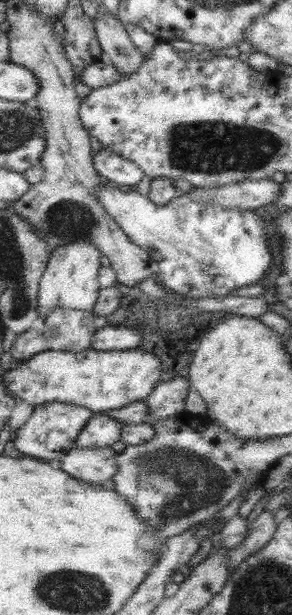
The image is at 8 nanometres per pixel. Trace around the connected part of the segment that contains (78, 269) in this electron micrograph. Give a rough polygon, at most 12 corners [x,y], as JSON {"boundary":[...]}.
{"boundary":[[71,242],[49,256],[39,314],[93,311],[101,250]]}

